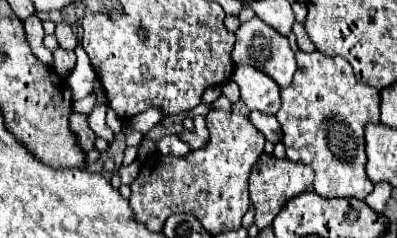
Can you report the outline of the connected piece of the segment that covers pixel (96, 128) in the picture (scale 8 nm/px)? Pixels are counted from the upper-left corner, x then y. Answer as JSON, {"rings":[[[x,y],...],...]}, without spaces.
{"rings":[[[95,102],[95,108],[87,114],[87,122],[89,122],[89,128],[95,132],[95,136],[101,136],[107,142],[111,142],[113,140],[113,132],[105,124],[105,112],[107,112],[107,104]]]}

